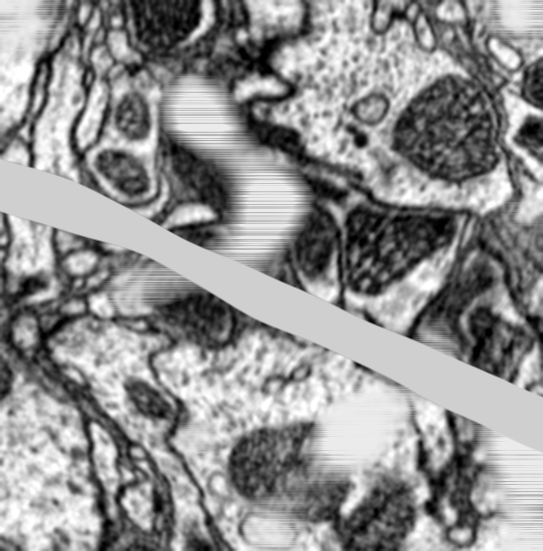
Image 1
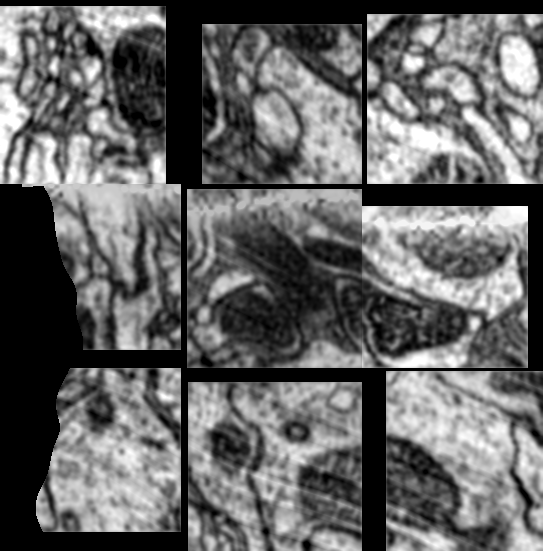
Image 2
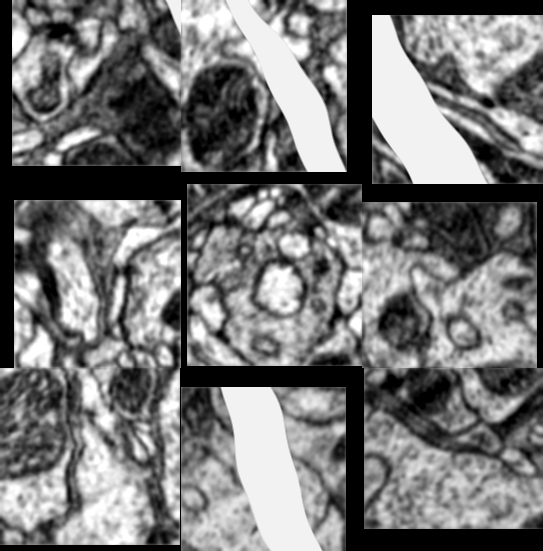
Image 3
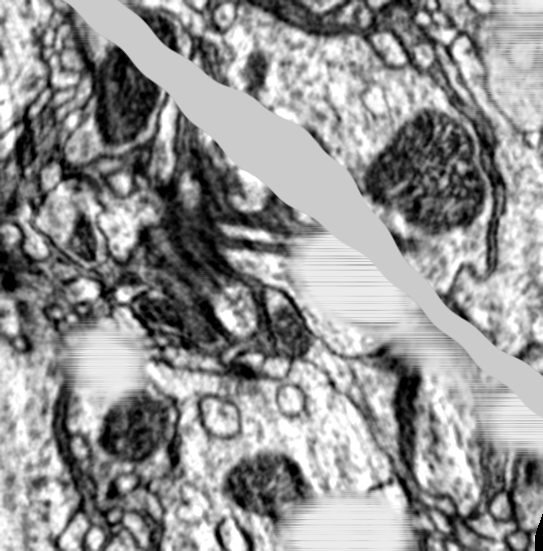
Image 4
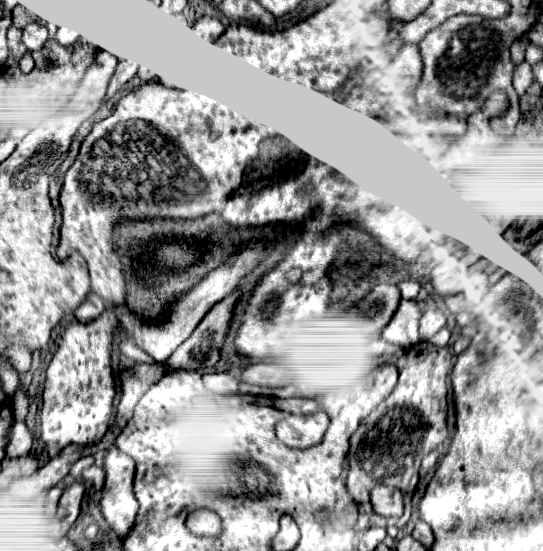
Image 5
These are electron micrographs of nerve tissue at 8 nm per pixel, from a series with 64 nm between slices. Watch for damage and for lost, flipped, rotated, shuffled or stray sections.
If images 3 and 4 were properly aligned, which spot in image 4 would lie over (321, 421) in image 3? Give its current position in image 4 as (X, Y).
(361, 363)

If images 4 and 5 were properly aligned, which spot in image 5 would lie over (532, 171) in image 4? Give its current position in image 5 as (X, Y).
(23, 161)

